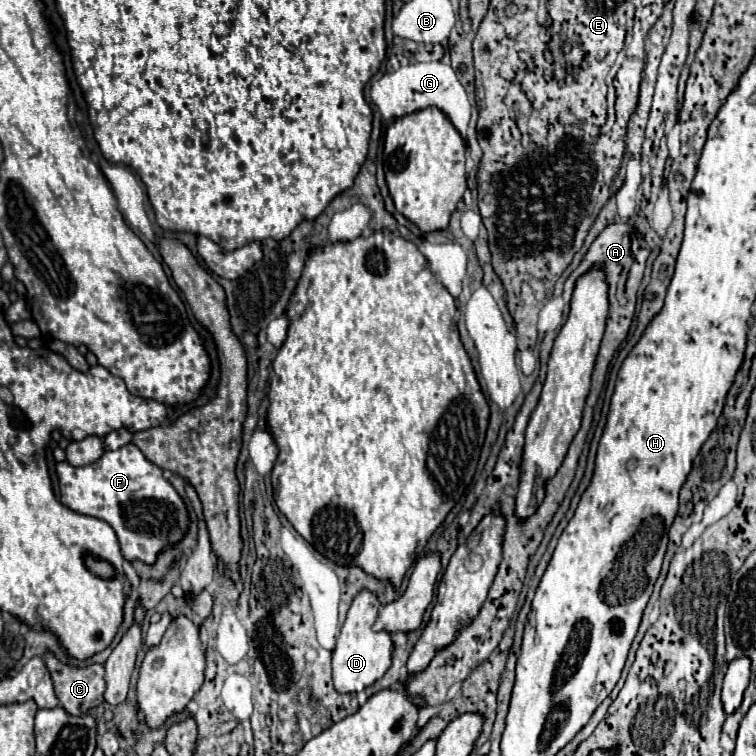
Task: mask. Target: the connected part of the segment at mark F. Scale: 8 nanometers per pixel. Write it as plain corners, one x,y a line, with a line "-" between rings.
128,443
116,451
106,451
98,461
72,467
68,461
56,465
60,481
60,501
72,511
106,521
118,535
122,555
128,561
154,565
158,555
178,545
190,527
188,509
178,491
164,477
162,469
150,463
144,453

